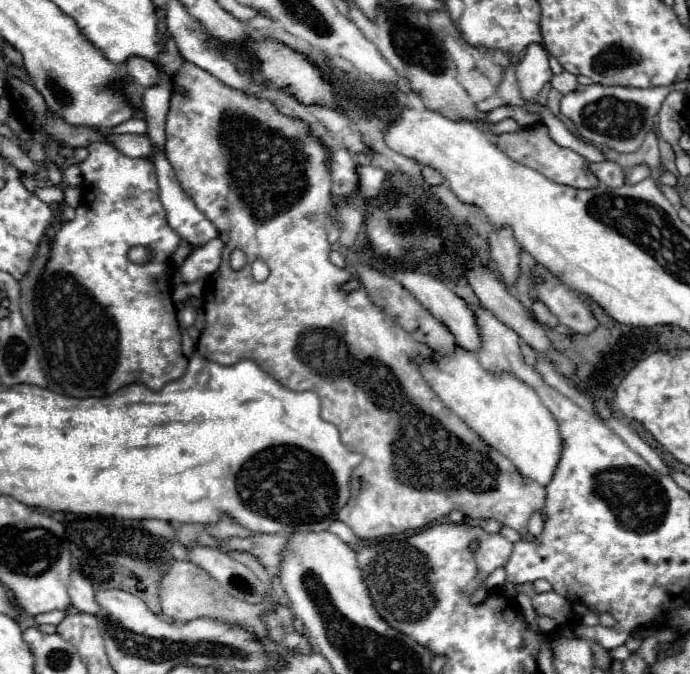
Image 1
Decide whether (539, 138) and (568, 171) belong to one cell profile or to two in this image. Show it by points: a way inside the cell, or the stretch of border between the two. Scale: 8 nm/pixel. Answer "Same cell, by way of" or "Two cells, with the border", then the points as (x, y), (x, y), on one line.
Same cell, by way of (548, 159)

